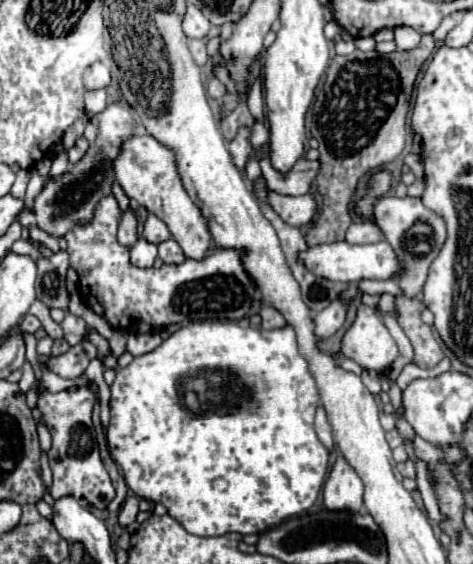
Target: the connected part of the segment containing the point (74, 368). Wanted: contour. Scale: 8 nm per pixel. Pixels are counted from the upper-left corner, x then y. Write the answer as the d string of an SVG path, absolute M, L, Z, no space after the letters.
M83 340L81 344L69 348L65 354L59 354L59 356L49 356L47 360L47 368L55 374L59 374L61 378L79 378L85 368L87 368L87 362L97 358L97 348L89 342L89 340Z

